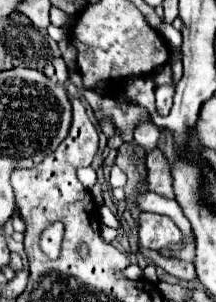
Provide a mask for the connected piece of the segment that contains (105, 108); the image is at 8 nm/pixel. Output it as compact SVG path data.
M69 70L69 82L77 86L83 98L91 104L97 120L109 120L115 124L115 134L119 134L125 142L133 140L133 132L139 124L151 122L151 114L143 106L135 104L121 104L111 96L101 96L93 90L85 90L81 82L81 74L77 70Z

